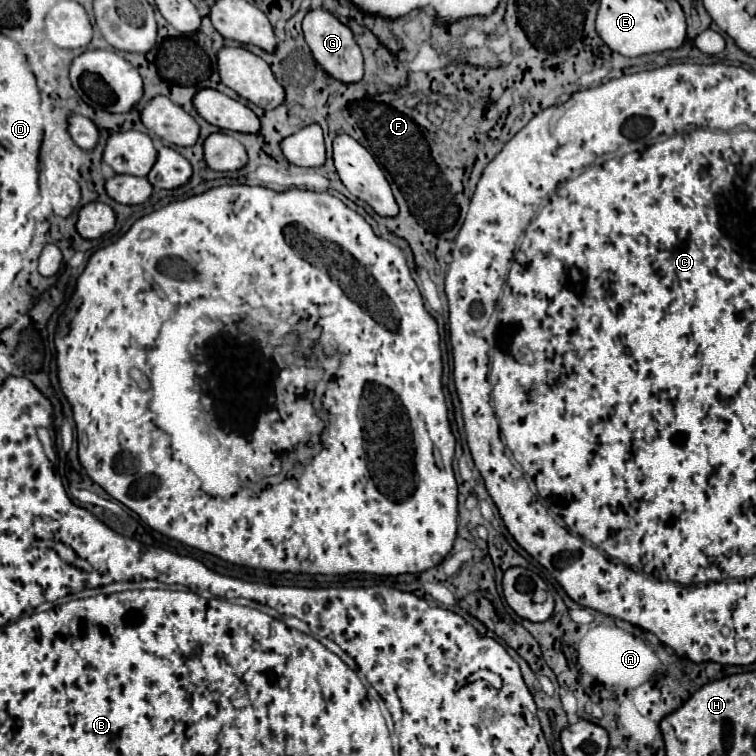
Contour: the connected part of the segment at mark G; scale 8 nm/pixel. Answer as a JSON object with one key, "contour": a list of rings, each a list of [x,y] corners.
{"contour":[[[316,7],[316,9],[310,9],[302,21],[302,33],[304,33],[304,39],[314,55],[314,59],[322,65],[322,69],[342,81],[342,83],[356,83],[362,79],[364,75],[364,63],[362,63],[362,53],[360,53],[360,47],[358,43],[354,41],[354,33],[350,31],[350,27],[346,27],[344,23],[340,23],[330,11],[322,9],[322,7]]]}

